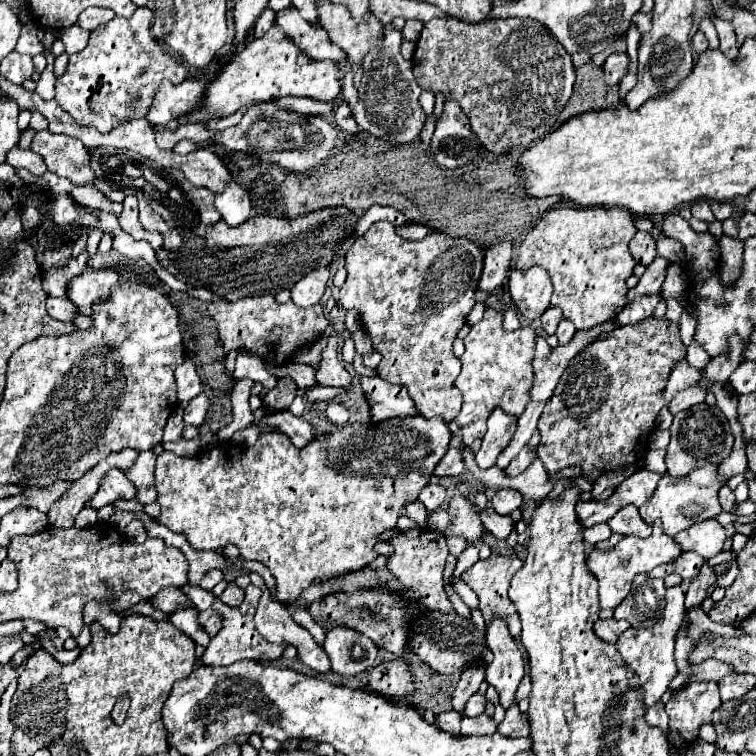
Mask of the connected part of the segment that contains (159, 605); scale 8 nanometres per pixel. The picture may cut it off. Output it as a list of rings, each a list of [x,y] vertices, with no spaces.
[[[164,587],[150,600],[155,609],[161,609],[163,613],[171,613],[177,607],[189,607],[191,601],[189,597],[179,589],[179,587]]]

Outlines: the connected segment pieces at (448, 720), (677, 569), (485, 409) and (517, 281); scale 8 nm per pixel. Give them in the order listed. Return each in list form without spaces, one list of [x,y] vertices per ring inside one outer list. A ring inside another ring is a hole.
[[[457,711],[435,713],[435,725],[447,733],[459,733],[459,723],[461,723],[461,715]]]
[[[683,553],[675,563],[671,565],[661,565],[657,567],[651,577],[657,577],[657,573],[663,577],[667,573],[679,573],[681,577],[687,577],[687,579],[693,579],[699,575],[699,567],[703,565],[703,557],[699,557],[697,553]]]
[[[485,309],[483,319],[471,327],[465,343],[465,353],[461,355],[461,373],[455,385],[463,393],[463,409],[455,423],[449,423],[453,435],[461,437],[465,445],[471,445],[477,437],[483,437],[487,431],[487,417],[495,407],[501,407],[505,413],[521,415],[527,401],[531,399],[531,381],[533,381],[533,355],[535,355],[535,331],[521,327],[517,331],[503,331],[503,315],[495,309]]]
[[[543,267],[511,269],[509,295],[525,319],[537,319],[549,307],[553,285]]]

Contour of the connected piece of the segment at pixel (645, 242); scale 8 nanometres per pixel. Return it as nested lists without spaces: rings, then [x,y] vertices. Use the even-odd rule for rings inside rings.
[[[637,231],[629,243],[629,251],[637,263],[649,265],[655,259],[655,241],[647,231]]]

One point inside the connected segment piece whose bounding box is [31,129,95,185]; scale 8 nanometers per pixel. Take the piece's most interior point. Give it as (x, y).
(67, 157)

